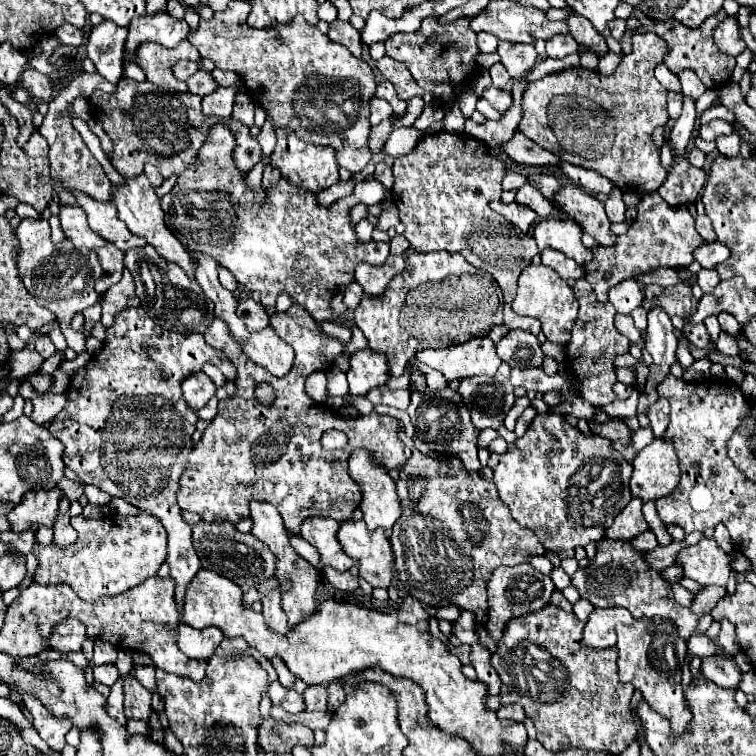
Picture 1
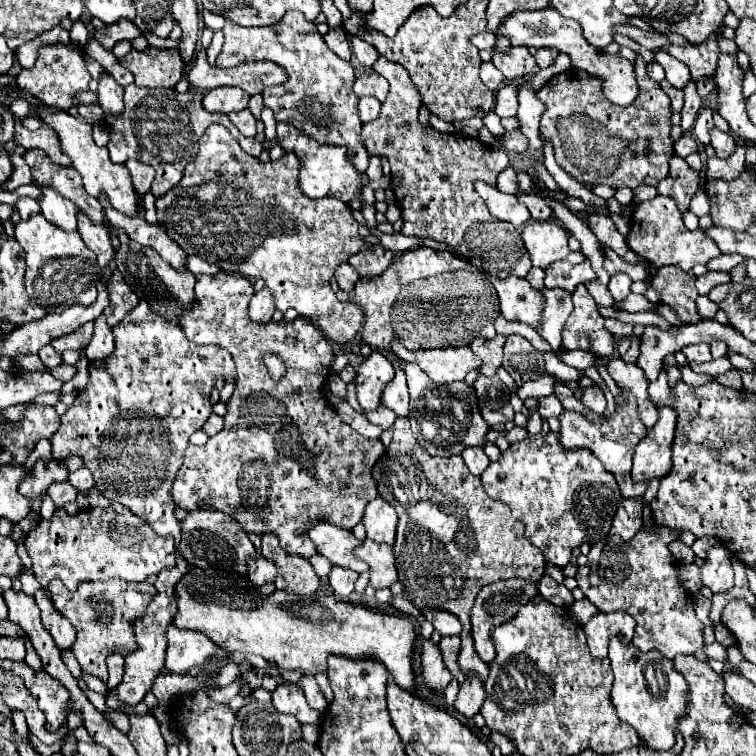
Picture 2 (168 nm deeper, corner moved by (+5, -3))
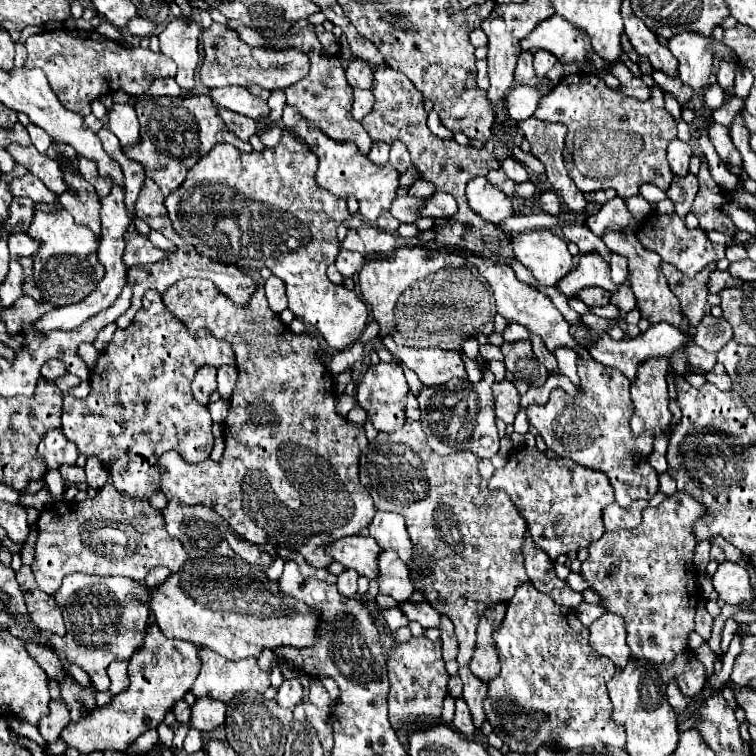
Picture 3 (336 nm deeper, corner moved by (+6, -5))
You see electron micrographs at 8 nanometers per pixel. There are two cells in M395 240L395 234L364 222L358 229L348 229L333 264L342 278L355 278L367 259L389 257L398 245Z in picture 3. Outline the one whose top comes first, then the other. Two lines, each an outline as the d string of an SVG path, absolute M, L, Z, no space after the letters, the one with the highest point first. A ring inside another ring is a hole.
M362 223L358 229L348 229L347 237L340 243L340 250L356 251L365 258L387 258L395 251L397 236L379 227Z
M339 250L333 264L342 278L355 278L358 271L363 268L363 264L367 262L367 258L362 253L356 251Z

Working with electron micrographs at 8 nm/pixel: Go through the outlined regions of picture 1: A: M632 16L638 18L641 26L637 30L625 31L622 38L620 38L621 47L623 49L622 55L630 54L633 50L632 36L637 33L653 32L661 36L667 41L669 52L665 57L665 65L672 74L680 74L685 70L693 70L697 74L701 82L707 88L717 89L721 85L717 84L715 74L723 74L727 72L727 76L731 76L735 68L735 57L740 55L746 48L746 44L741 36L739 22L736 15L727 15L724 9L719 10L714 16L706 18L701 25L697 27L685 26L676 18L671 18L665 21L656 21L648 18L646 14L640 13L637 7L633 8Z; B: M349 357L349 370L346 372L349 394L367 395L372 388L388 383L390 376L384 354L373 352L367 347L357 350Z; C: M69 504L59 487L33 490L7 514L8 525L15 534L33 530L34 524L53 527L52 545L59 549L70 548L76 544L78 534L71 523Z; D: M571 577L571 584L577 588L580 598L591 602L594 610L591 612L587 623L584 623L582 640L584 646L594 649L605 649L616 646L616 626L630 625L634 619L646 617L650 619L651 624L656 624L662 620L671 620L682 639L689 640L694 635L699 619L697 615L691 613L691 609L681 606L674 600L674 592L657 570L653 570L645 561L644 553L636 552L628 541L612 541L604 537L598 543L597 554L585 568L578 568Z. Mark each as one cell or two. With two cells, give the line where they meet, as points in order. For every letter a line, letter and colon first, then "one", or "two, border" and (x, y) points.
A: two, border (728, 15), (713, 29), (711, 37), (714, 44), (721, 51), (734, 57)
B: one
C: two, border (62, 496), (57, 504), (58, 514), (54, 519), (53, 526)
D: two, border (594, 607), (622, 606), (634, 618)

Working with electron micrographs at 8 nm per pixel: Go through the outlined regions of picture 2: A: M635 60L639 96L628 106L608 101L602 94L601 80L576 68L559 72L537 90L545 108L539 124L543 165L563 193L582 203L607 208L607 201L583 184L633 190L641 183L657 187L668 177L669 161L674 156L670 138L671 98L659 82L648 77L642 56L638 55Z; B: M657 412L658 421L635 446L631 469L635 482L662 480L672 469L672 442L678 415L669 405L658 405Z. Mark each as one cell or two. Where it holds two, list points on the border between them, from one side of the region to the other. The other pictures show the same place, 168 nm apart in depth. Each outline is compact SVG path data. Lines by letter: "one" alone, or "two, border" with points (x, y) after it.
A: two, border (541, 136), (551, 143), (557, 163), (582, 184)
B: one

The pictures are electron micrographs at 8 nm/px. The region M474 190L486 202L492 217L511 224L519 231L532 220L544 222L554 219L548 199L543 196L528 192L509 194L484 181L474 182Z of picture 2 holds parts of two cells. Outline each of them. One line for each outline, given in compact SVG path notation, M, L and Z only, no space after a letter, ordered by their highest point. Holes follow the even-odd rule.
M484 181L474 182L474 190L486 202L492 217L499 221L507 222L519 231L532 221L526 205L518 201L517 195L499 191L495 185Z
M528 192L518 194L517 196L518 201L526 205L532 220L544 222L554 219L553 211L548 204L547 198L535 194L529 194Z

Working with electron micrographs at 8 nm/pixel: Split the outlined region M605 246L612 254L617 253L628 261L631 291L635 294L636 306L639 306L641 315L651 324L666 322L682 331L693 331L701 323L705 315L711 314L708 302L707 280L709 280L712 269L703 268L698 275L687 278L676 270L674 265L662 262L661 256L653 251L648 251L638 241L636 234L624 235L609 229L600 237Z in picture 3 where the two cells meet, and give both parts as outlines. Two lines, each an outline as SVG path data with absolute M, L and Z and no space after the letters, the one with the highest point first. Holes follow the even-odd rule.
M609 229L600 238L612 254L617 253L617 255L627 259L631 291L635 294L636 306L639 306L642 317L648 319L651 324L659 322L671 323L671 325L679 327L682 331L690 332L688 322L686 322L684 315L680 314L681 305L679 299L670 292L668 281L661 270L661 256L645 249L645 246L638 241L635 233L633 235L624 235L622 232Z
M662 262L661 270L665 274L670 292L675 294L681 305L680 314L684 315L690 330L693 331L701 323L705 315L711 314L708 302L707 280L709 280L712 269L703 268L698 275L687 278L676 270L674 265Z

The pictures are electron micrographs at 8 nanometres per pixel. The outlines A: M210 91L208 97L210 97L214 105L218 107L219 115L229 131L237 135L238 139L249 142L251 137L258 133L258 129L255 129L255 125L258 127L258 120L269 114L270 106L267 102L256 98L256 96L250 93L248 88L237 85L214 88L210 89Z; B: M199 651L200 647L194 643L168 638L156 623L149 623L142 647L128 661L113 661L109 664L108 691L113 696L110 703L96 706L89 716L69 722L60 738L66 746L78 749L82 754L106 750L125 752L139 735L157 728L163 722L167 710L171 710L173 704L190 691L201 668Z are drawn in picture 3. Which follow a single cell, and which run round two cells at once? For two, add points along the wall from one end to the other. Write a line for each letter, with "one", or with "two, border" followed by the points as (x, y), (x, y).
A: two, border (218, 108), (228, 108), (257, 121)
B: two, border (128, 661), (127, 674), (129, 684), (122, 691), (112, 695)

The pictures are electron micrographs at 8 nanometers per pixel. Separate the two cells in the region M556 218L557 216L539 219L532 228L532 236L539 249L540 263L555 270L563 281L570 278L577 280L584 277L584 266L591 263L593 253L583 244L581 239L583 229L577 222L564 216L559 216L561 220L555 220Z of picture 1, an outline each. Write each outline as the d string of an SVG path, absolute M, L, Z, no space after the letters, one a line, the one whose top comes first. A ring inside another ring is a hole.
M557 216L539 219L532 228L532 236L536 240L539 253L549 247L565 254L580 266L590 264L593 253L582 242L581 226L564 216L559 216L561 220L555 220L556 218Z
M547 247L538 255L540 263L555 270L563 281L567 281L570 278L577 280L584 277L584 266L580 266L565 254L558 252L558 250Z

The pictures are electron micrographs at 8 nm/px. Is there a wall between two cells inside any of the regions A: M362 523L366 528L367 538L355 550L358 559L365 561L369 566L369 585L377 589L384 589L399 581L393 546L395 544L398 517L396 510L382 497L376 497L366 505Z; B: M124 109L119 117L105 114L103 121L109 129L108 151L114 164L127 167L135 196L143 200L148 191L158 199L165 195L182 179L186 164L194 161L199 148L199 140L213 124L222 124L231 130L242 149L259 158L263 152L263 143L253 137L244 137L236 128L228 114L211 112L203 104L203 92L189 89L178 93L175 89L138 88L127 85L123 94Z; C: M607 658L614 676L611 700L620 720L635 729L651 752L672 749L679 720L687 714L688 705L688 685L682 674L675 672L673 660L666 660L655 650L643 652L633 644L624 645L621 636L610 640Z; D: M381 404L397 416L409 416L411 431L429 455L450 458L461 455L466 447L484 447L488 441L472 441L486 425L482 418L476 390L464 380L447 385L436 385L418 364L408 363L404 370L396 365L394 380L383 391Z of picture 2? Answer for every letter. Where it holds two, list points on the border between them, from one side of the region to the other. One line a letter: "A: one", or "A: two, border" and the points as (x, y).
A: two, border (366, 538), (376, 542), (385, 542), (392, 546)
B: two, border (122, 163), (133, 158), (149, 164), (154, 172), (150, 185), (151, 190)
C: one
D: two, border (404, 370), (408, 390), (409, 415)

